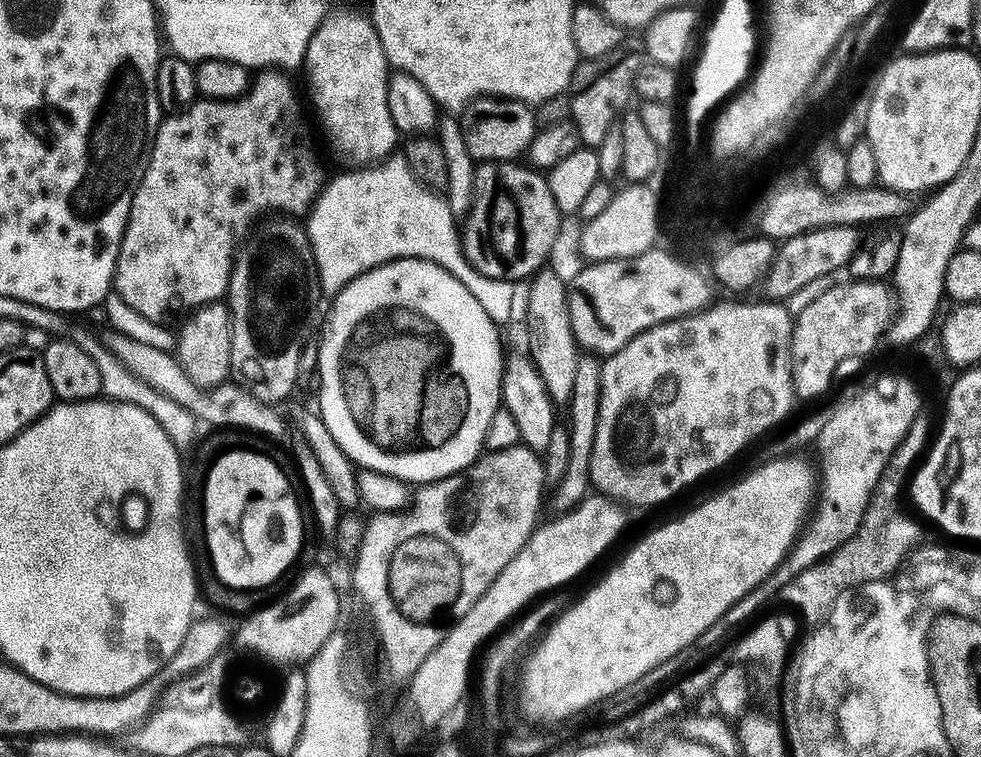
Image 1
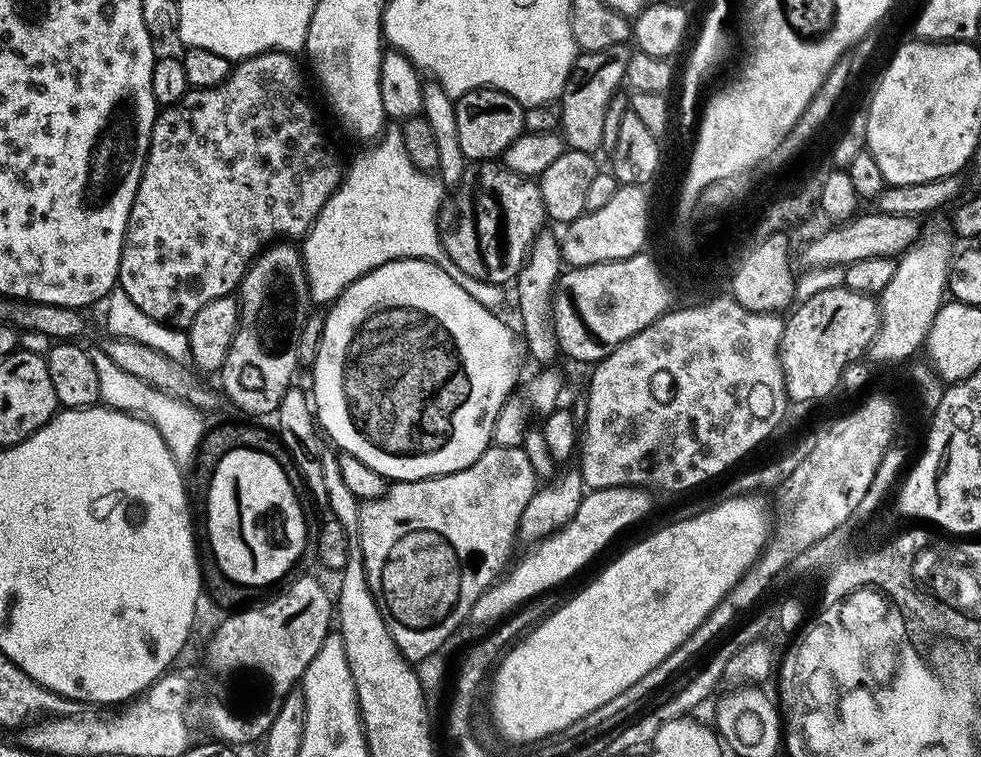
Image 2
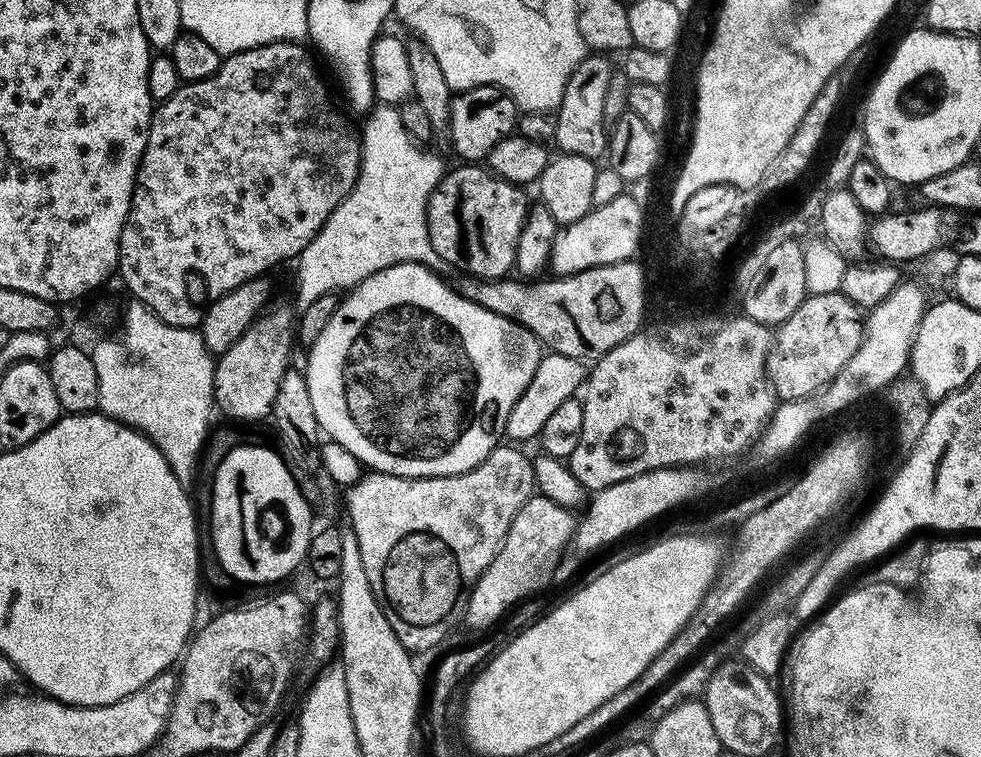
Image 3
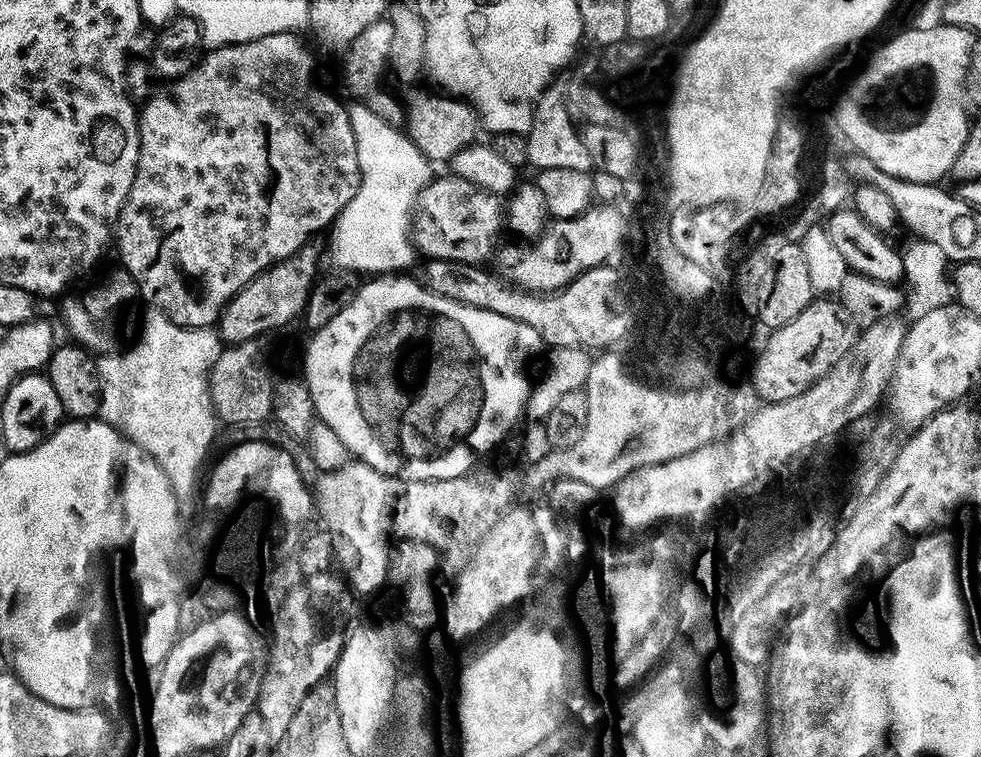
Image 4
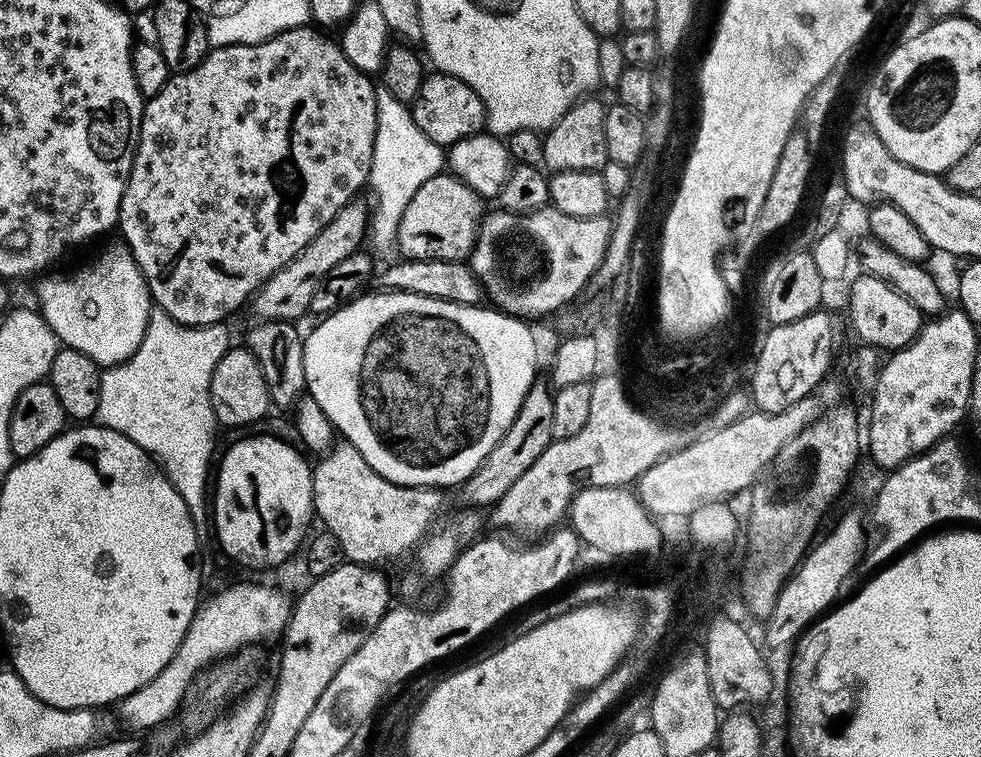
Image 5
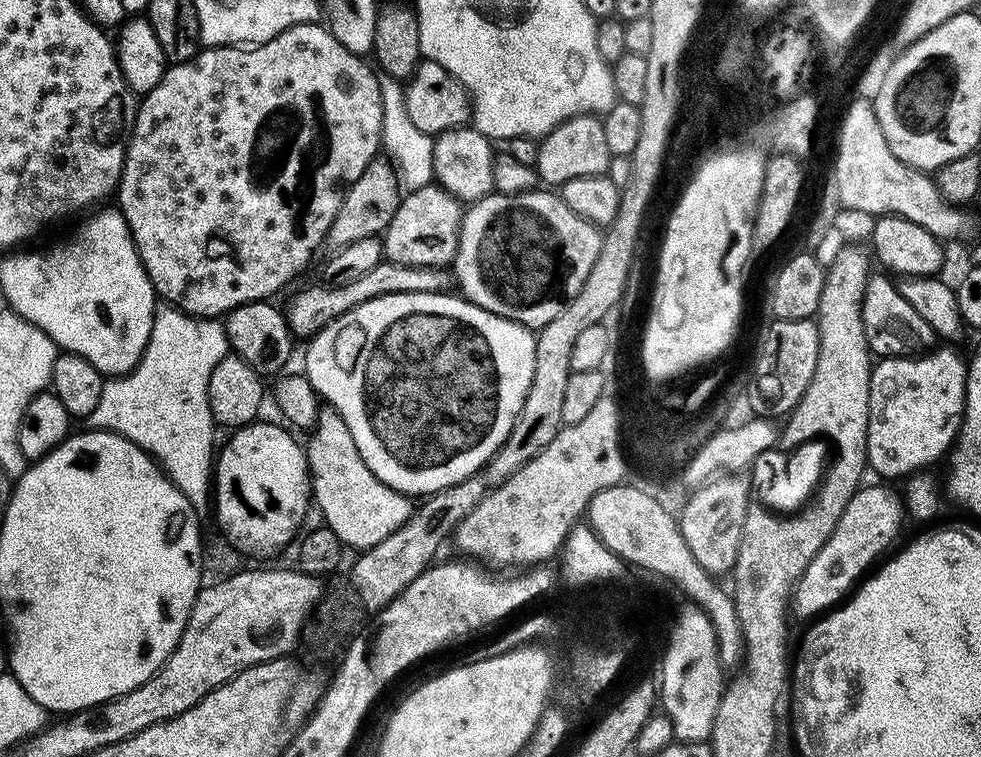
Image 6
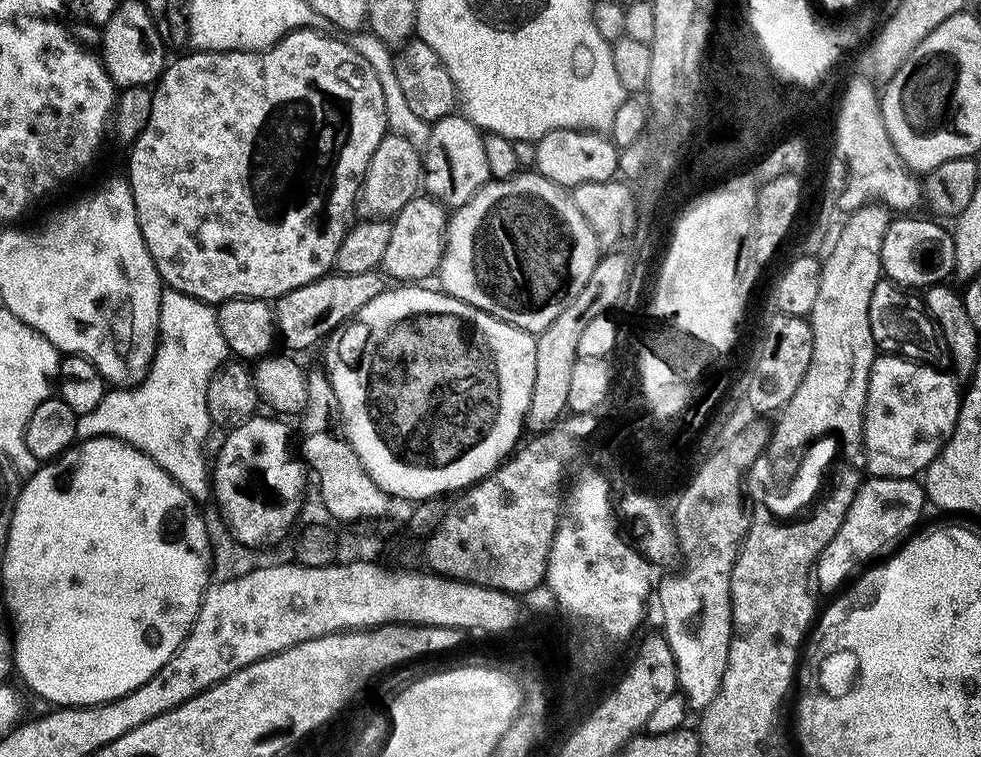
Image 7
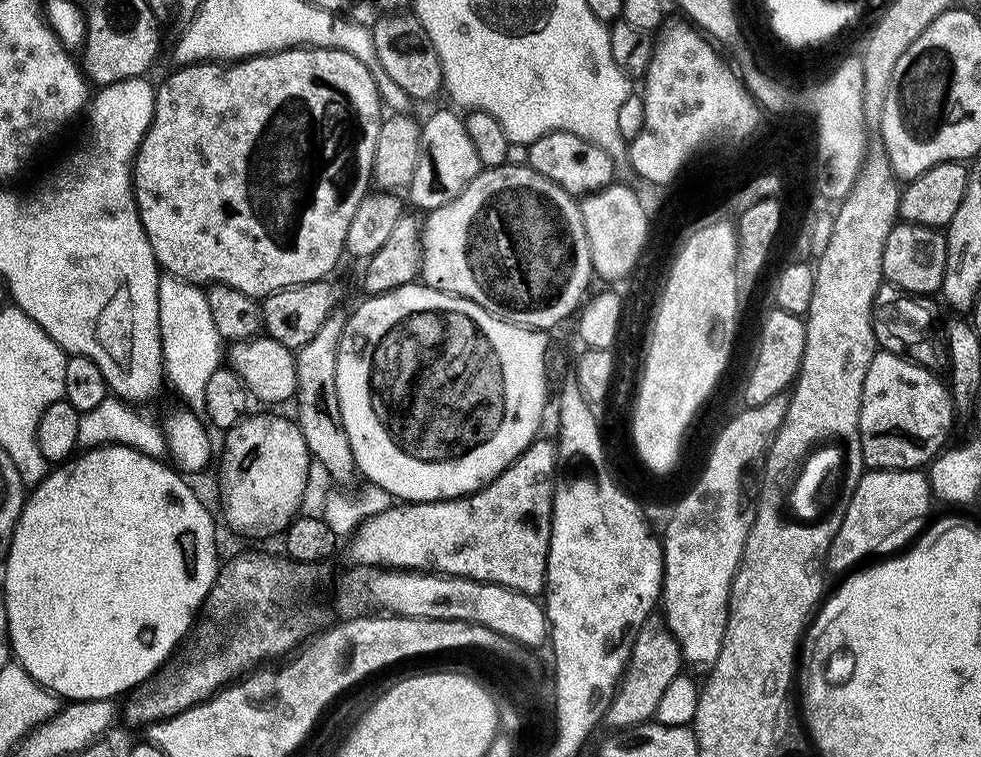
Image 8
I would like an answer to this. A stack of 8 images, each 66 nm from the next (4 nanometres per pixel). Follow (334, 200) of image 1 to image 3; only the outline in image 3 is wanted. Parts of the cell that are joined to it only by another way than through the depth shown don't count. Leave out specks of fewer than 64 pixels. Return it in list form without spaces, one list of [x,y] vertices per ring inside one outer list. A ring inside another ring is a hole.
[[[377,103],[372,111],[367,113],[364,124],[364,132],[362,128],[362,139],[360,142],[360,173],[356,179],[356,185],[350,190],[350,194],[343,202],[336,207],[328,216],[328,221],[322,226],[322,230],[318,230],[318,234],[301,250],[298,263],[300,269],[296,272],[296,300],[295,303],[301,309],[310,306],[310,302],[314,302],[314,298],[322,298],[322,294],[330,294],[331,292],[339,293],[340,288],[343,290],[351,290],[356,285],[363,282],[366,278],[370,278],[376,272],[381,272],[384,268],[389,268],[395,264],[424,264],[427,268],[431,268],[433,272],[440,274],[445,271],[446,265],[444,259],[438,254],[438,250],[434,250],[434,246],[430,242],[430,234],[428,233],[428,199],[430,194],[440,185],[440,179],[443,178],[446,165],[439,160],[432,152],[423,152],[421,145],[410,138],[410,134],[402,126],[402,118],[400,117],[399,107],[390,104]]]

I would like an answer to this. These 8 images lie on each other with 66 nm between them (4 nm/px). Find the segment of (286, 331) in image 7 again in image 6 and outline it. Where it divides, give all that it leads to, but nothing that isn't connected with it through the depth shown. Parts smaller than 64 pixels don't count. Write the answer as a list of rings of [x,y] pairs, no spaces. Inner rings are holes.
[[[381,260],[370,274],[362,274],[355,282],[346,282],[339,286],[329,286],[317,282],[313,288],[304,288],[286,307],[288,325],[293,337],[311,338],[321,332],[330,322],[334,322],[342,314],[362,306],[362,302],[370,302],[386,294],[434,294],[435,292],[451,293],[454,288],[454,277],[447,267],[431,268],[430,266],[402,266],[392,260]]]

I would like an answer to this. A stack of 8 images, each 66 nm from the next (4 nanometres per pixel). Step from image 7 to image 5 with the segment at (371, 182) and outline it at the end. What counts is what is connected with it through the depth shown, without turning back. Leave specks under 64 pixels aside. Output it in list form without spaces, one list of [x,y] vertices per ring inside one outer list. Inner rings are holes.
[[[349,202],[321,232],[318,233],[301,252],[282,270],[278,270],[268,279],[265,284],[257,290],[256,295],[250,301],[250,309],[256,315],[257,321],[261,320],[286,320],[289,322],[300,322],[305,315],[309,315],[314,294],[322,286],[322,278],[342,258],[352,255],[361,247],[360,242],[369,235],[370,232],[370,212],[357,202]]]

